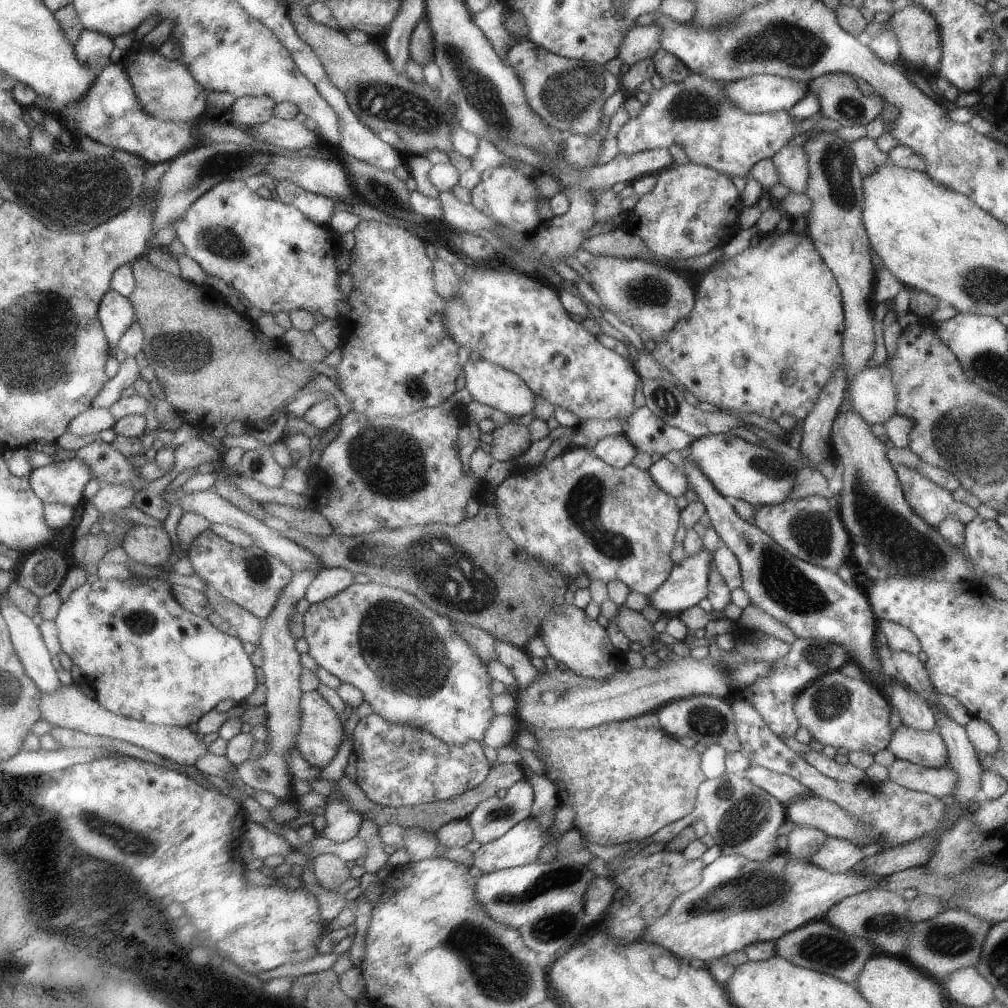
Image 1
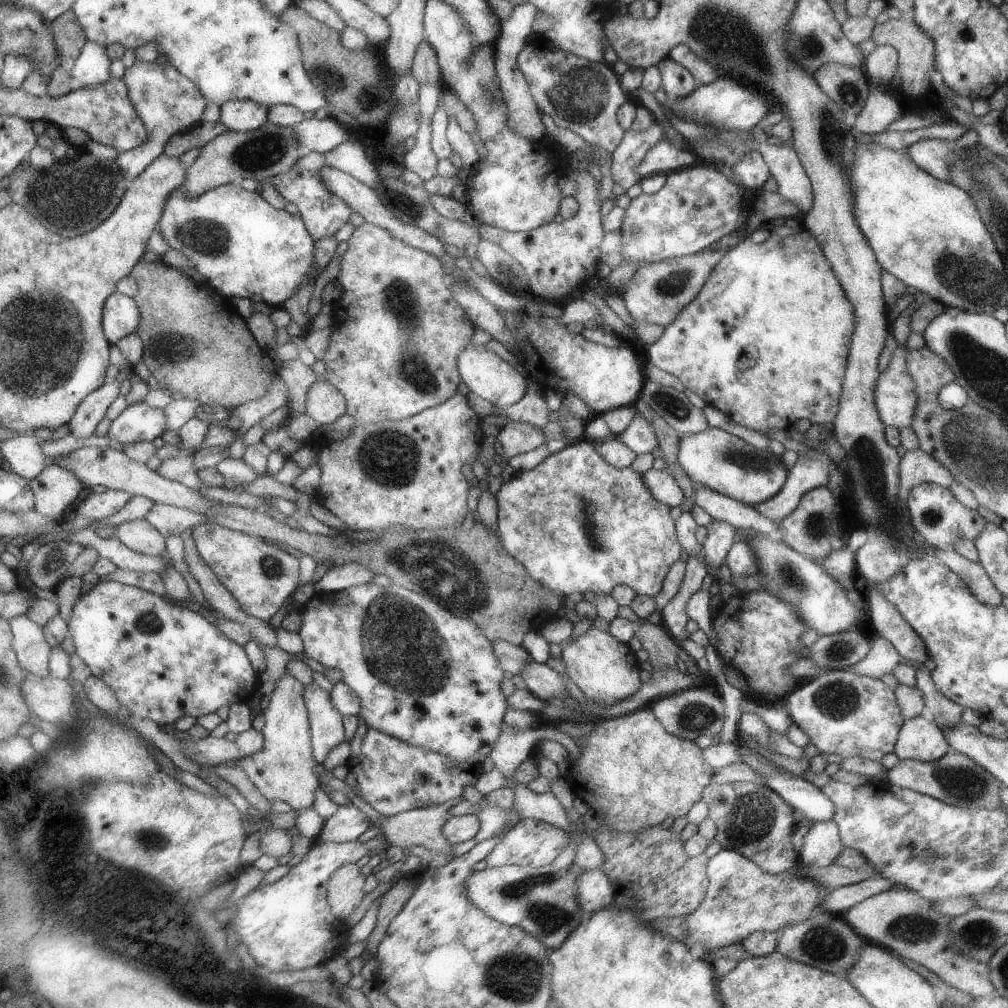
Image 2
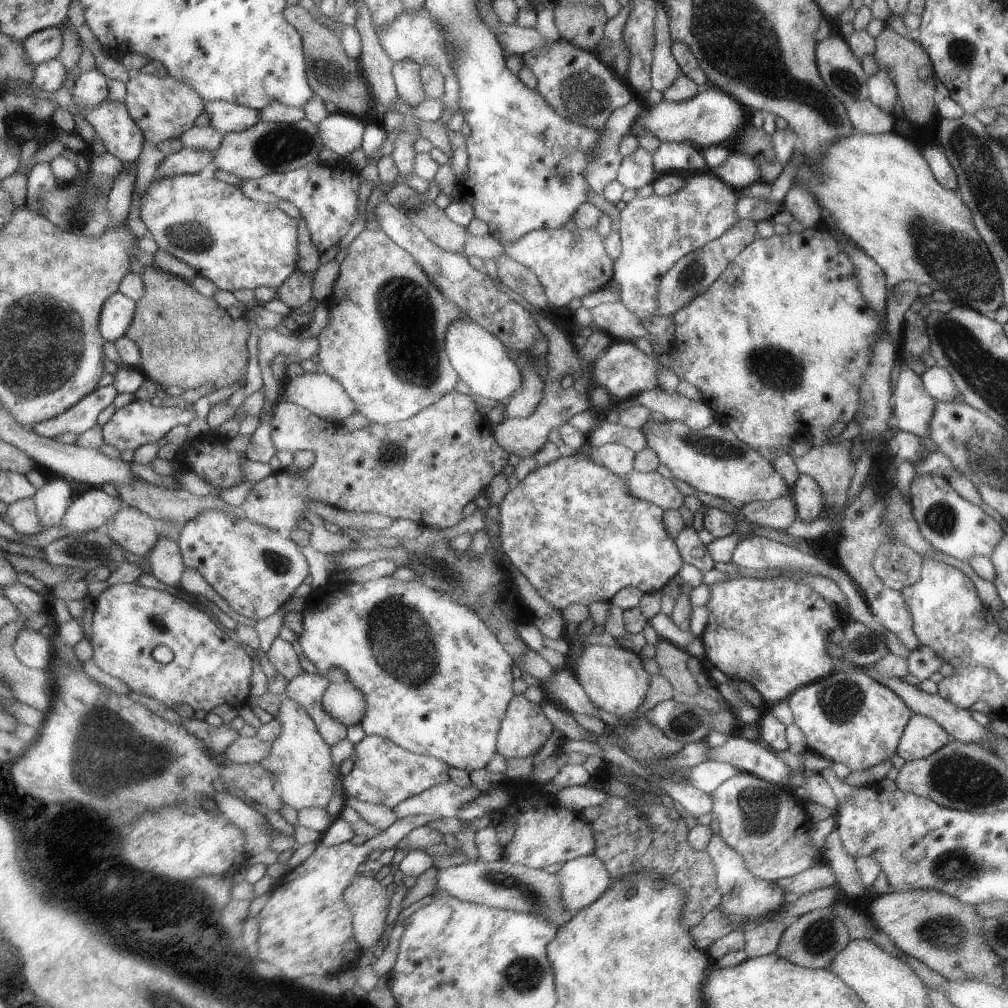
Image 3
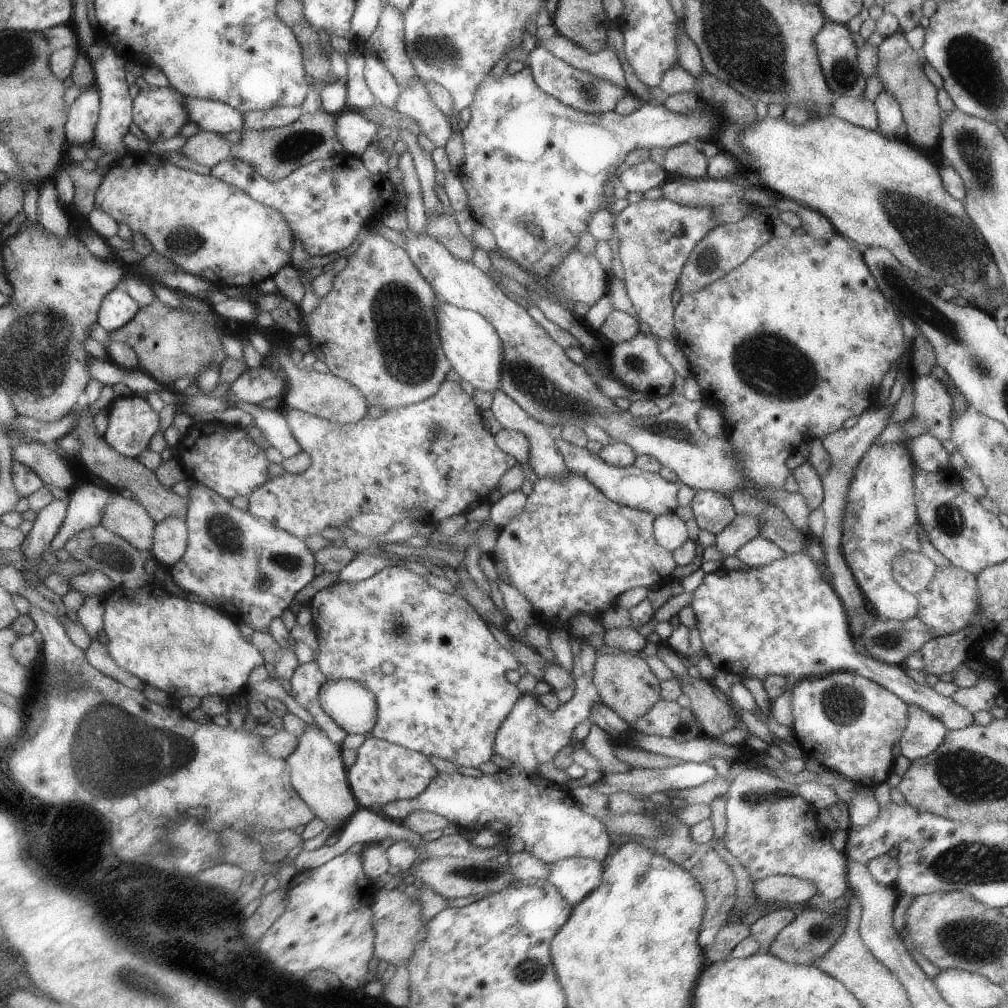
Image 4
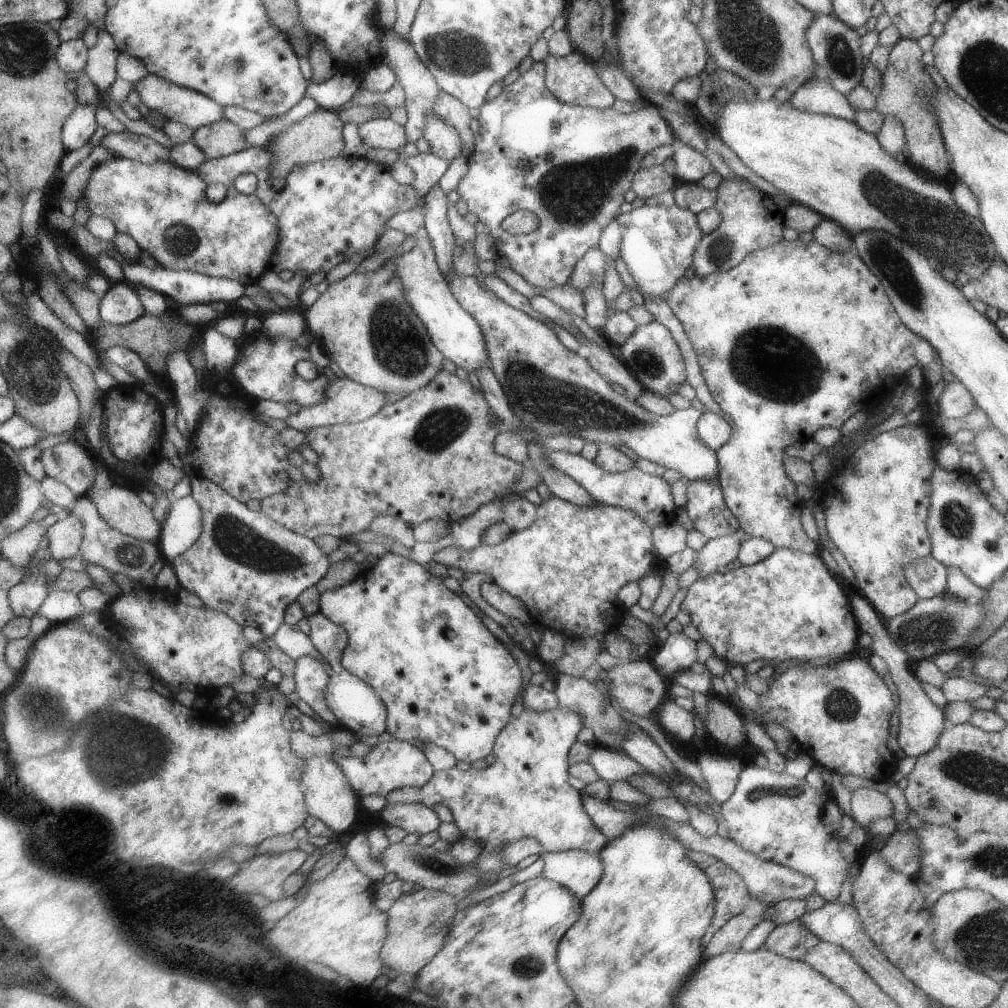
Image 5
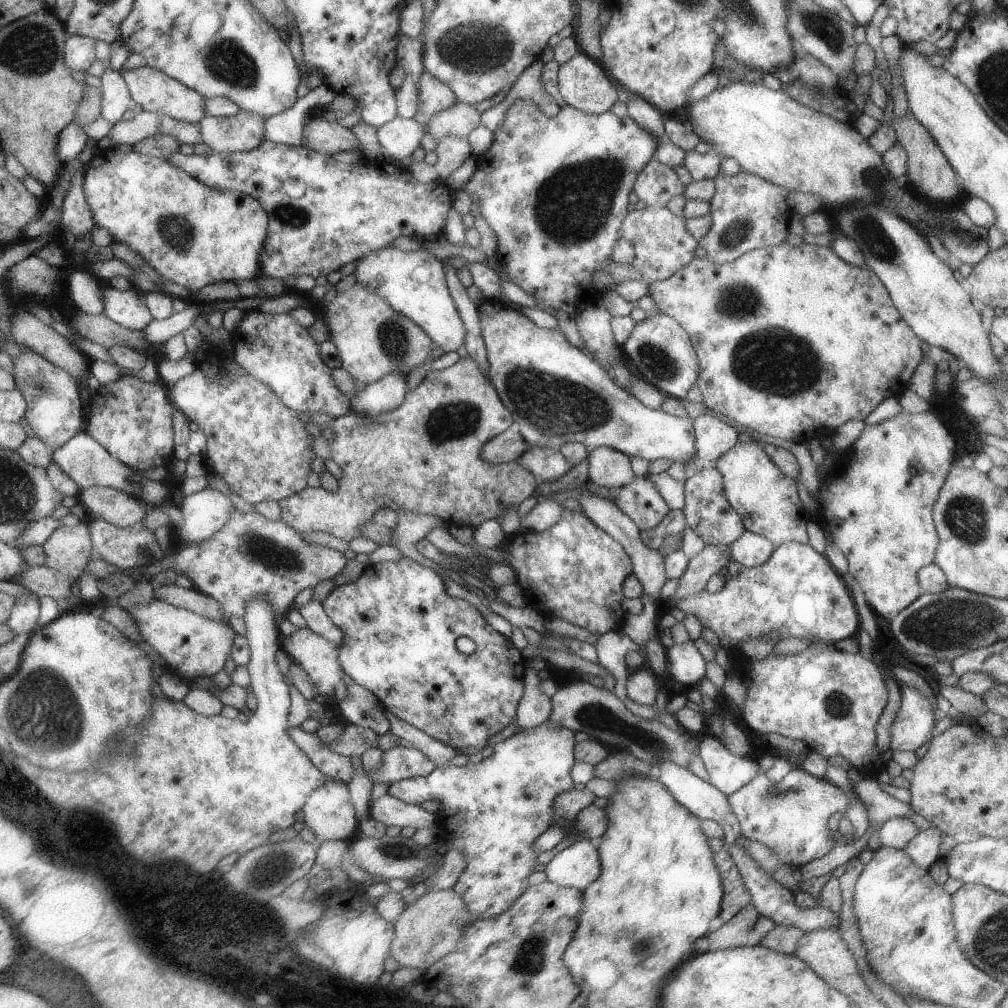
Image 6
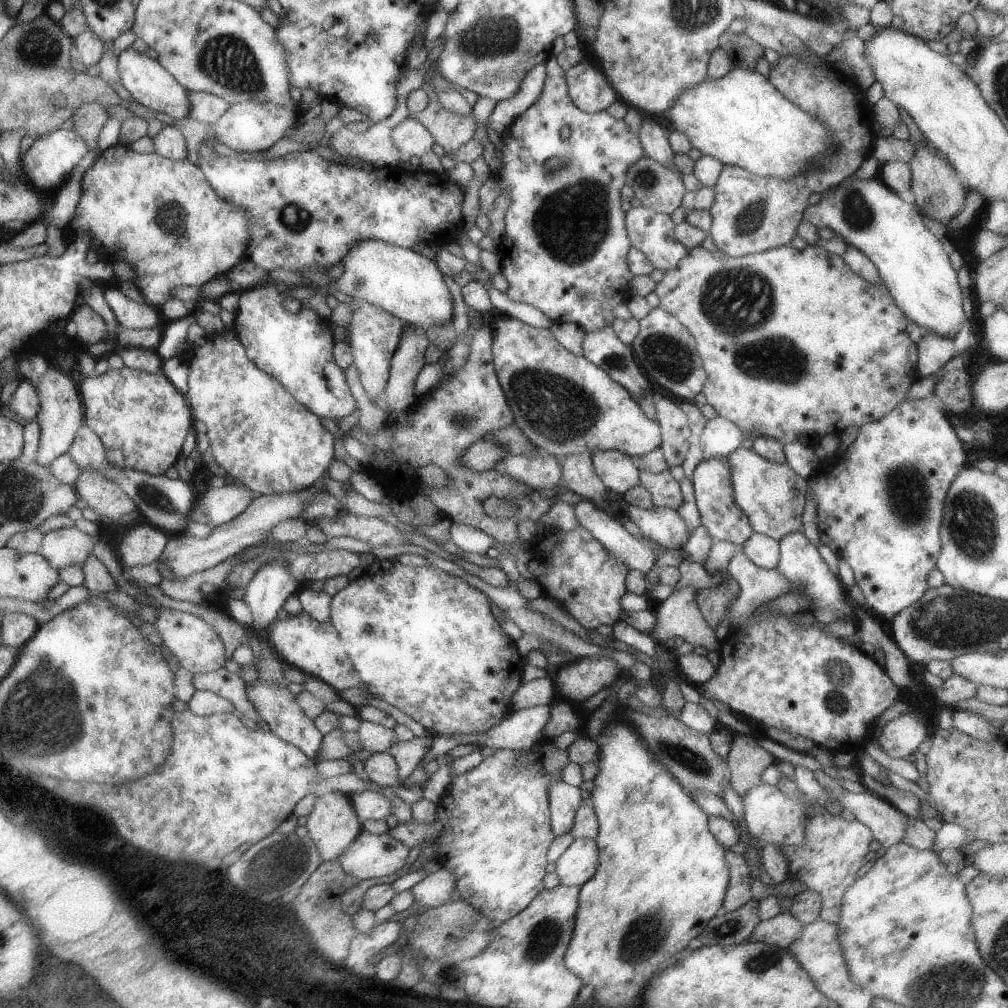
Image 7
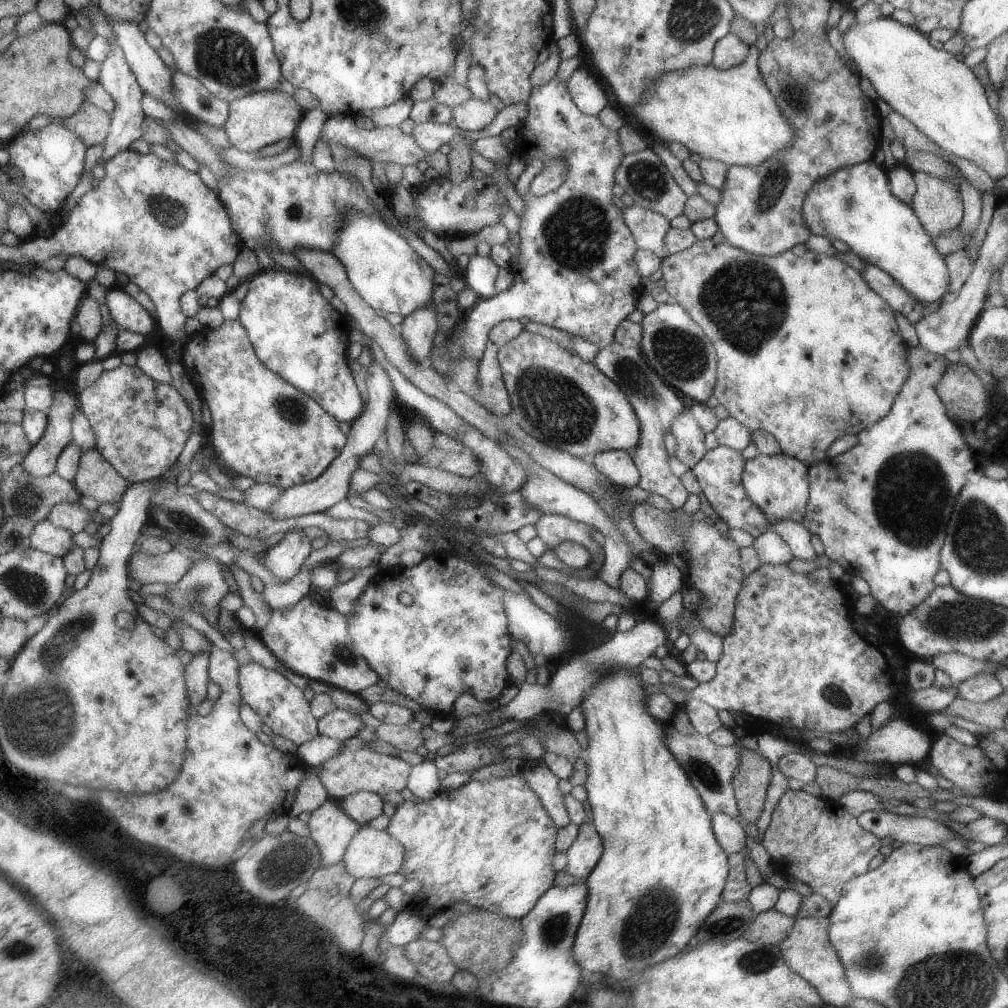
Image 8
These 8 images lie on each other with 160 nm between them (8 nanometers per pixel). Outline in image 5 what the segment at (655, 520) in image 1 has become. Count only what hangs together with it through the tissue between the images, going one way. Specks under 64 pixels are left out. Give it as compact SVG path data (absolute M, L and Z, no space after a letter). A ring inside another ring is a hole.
M551 495L550 499L542 501L540 506L537 507L536 520L527 528L521 531L513 531L510 536L505 537L503 540L495 541L490 545L480 545L472 550L459 549L458 547L445 547L438 550L433 555L434 562L444 564L447 568L460 568L464 573L477 573L484 572L490 574L496 584L500 585L508 594L520 599L528 612L532 615L534 624L540 625L545 629L554 629L558 632L574 634L580 637L593 637L596 634L608 633L610 630L617 630L618 618L626 612L626 608L622 606L619 599L620 589L628 583L639 581L652 567L664 566L664 558L660 557L655 549L652 528L648 526L636 513L621 509L618 507L609 507L604 503L598 503L595 500L593 507L579 507L573 505L571 502L566 502L557 496Z

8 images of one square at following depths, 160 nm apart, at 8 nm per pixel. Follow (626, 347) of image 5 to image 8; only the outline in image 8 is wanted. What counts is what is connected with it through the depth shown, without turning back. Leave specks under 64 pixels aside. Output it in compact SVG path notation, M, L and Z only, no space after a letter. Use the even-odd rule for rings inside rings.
M676 302L659 303L642 321L641 352L649 365L677 391L706 404L717 383L717 352L699 324Z

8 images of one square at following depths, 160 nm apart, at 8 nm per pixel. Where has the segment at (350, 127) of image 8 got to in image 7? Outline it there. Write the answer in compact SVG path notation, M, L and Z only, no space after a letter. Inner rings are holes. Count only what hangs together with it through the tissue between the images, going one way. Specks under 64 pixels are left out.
M440 38L440 40L429 48L430 53L427 55L427 59L422 69L407 69L404 72L404 76L400 78L398 84L396 84L396 108L391 115L387 115L384 120L380 122L371 124L371 127L363 133L356 133L351 131L343 125L338 132L333 135L333 141L331 146L334 147L345 159L347 158L359 158L362 161L372 163L375 167L393 167L398 165L401 156L397 146L392 140L392 131L397 127L404 119L409 115L409 110L407 107L407 97L411 91L418 89L422 86L425 80L426 68L432 62L436 62L440 55L443 53L446 45L446 39ZM445 40L445 41L444 41Z

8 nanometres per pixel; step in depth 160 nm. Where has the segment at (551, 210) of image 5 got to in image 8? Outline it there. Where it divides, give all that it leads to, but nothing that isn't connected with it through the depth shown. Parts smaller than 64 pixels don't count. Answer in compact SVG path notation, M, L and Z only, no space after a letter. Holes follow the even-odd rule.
M557 76L546 85L534 87L527 105L529 113L518 126L514 151L515 154L527 158L525 169L513 182L526 208L524 216L520 217L520 254L518 258L513 256L510 266L515 281L508 290L478 301L478 304L466 313L467 328L463 335L463 347L467 355L472 355L478 360L486 350L492 327L508 319L529 318L531 322L555 326L599 347L607 347L615 342L615 332L619 324L628 318L631 312L638 309L638 301L643 294L643 285L640 282L642 276L634 260L639 246L636 244L633 232L624 222L621 209L616 207L612 200L614 196L612 187L616 183L615 170L625 155L620 146L619 136L613 130L606 128L597 115L584 114L570 96L567 83L562 83ZM556 159L561 159L567 165L565 181L560 188L546 196L534 196L529 191L532 180L550 161ZM588 280L597 284L600 290L600 298L596 303L594 300L583 301L575 293L576 288Z

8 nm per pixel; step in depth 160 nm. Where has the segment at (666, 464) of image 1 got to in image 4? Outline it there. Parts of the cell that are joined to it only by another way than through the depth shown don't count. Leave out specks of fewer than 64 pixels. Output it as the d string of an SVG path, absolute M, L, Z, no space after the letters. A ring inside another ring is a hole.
M555 434L555 442L558 451L564 458L567 470L576 472L586 476L592 484L602 490L602 494L610 498L612 502L647 512L656 514L656 517L662 514L675 512L679 508L678 492L680 490L680 482L668 482L664 480L660 474L650 473L640 470L635 465L628 467L614 467L604 462L598 457L598 454L590 452L588 448L573 446L563 440L559 434Z

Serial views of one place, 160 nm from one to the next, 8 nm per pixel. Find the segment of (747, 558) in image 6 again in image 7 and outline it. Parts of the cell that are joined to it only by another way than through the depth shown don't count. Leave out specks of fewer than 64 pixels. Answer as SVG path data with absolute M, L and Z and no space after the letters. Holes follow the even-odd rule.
M754 532L743 544L743 553L759 567L776 569L781 557L781 546L776 539Z

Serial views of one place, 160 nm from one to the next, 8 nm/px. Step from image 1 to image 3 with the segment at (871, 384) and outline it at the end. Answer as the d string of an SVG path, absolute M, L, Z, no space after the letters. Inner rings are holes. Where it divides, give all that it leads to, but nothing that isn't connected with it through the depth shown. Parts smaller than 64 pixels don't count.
M905 365L896 382L891 404L900 431L916 434L922 439L930 438L937 401L924 388L921 376Z

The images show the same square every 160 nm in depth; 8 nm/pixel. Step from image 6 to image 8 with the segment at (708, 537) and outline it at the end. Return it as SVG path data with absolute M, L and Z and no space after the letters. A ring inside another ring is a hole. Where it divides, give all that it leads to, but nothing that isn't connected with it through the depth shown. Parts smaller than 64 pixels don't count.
M719 444L716 448L706 451L704 458L697 462L691 471L696 476L714 512L729 524L729 528L741 528L756 538L770 530L770 522L764 511L752 502L742 484L746 461L739 450Z

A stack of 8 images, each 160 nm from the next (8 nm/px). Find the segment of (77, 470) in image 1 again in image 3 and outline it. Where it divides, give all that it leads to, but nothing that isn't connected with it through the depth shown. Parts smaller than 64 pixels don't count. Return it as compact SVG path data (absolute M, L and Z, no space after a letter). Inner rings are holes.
M65 477L48 479L35 499L42 524L46 529L63 524L74 498L74 486Z

